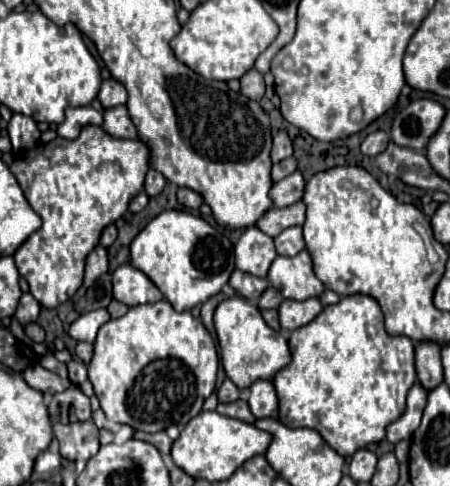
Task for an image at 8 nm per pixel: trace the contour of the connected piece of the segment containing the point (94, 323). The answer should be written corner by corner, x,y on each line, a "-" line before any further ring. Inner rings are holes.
96,309
96,311
88,311
84,315
80,315
68,329
68,335
76,341
86,341
86,343
94,343
98,329
110,319
106,309

